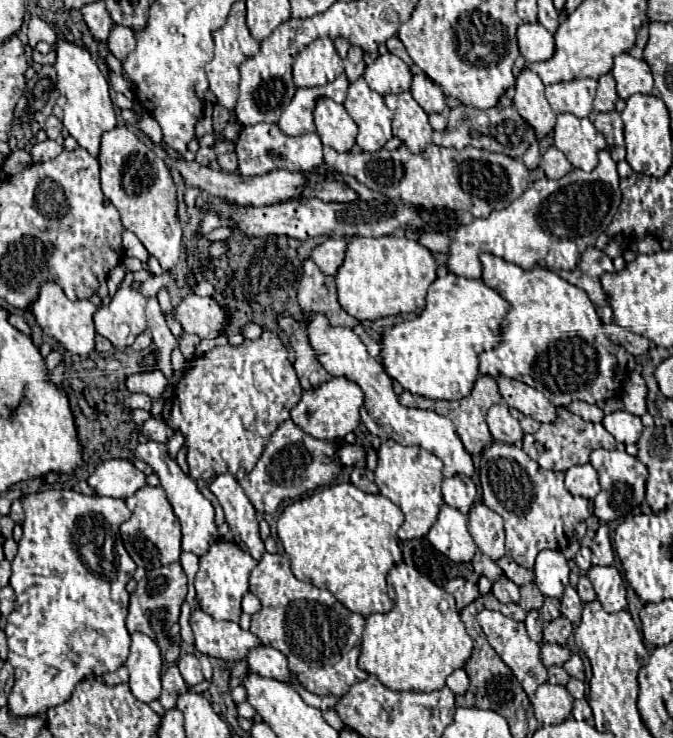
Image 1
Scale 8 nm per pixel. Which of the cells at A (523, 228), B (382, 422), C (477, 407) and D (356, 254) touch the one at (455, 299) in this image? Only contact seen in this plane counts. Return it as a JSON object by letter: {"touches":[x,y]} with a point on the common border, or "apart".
{"A":{"touches":[463,276]},"B":{"touches":[385,372]},"C":{"touches":[443,399]},"D":{"touches":[425,295]}}

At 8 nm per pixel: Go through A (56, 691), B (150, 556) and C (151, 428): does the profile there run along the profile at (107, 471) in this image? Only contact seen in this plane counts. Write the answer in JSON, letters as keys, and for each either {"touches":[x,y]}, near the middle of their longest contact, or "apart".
{"A":{"touches":[108,496]},"B":{"touches":[135,492]},"C":"apart"}

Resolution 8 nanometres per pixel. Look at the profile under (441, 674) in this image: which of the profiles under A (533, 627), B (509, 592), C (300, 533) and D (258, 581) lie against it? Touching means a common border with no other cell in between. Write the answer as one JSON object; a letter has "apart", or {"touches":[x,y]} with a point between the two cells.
{"A":"apart","B":"apart","C":{"touches":[387,593]},"D":{"touches":[360,650]}}

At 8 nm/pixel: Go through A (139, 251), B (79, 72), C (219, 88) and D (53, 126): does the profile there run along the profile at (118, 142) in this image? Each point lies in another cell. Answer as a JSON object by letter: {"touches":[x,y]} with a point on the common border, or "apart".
{"A":{"touches":[139,240]},"B":{"touches":[100,139]},"C":"apart","D":"apart"}

